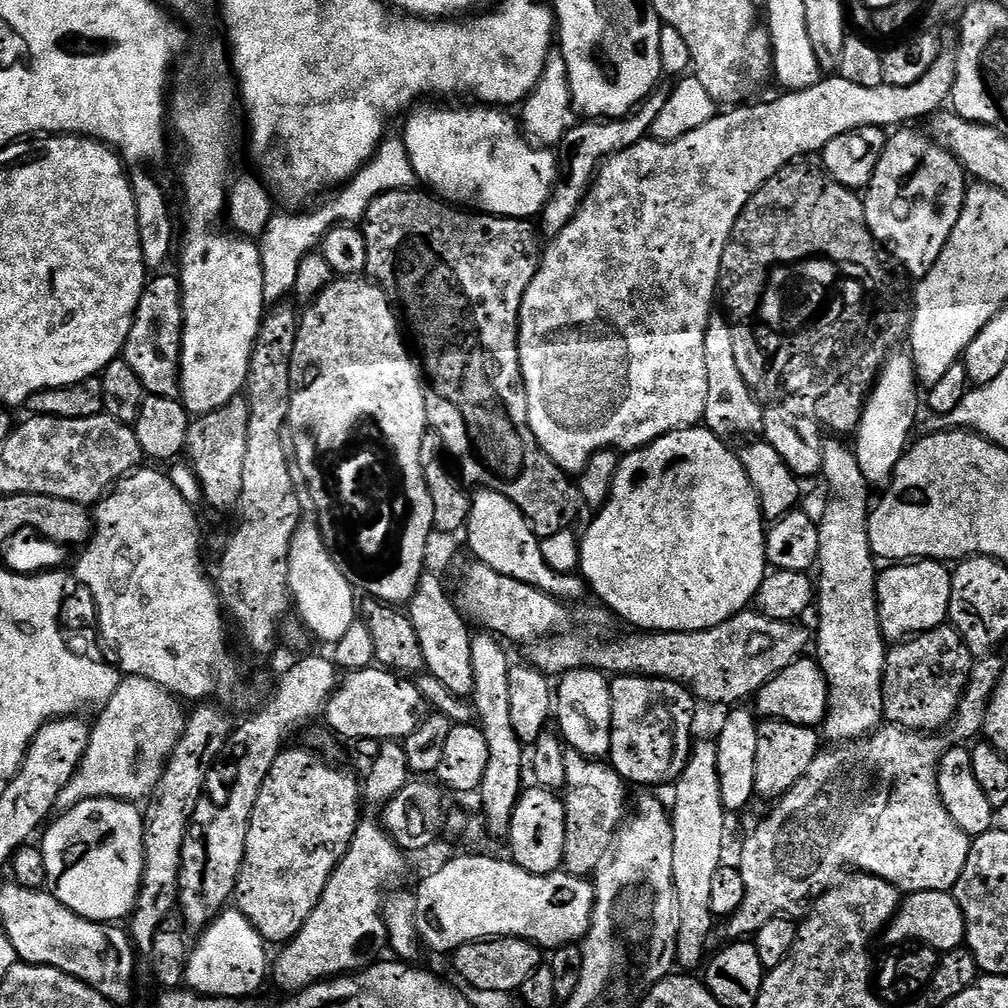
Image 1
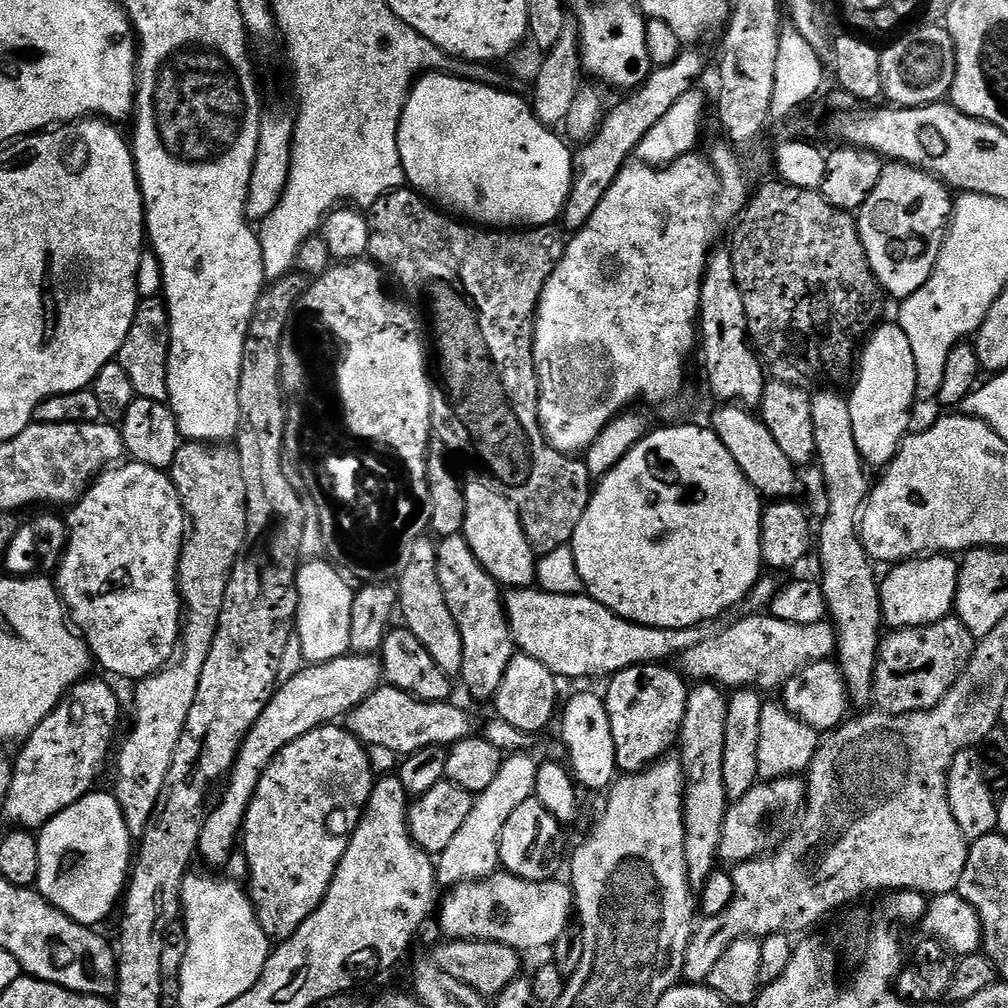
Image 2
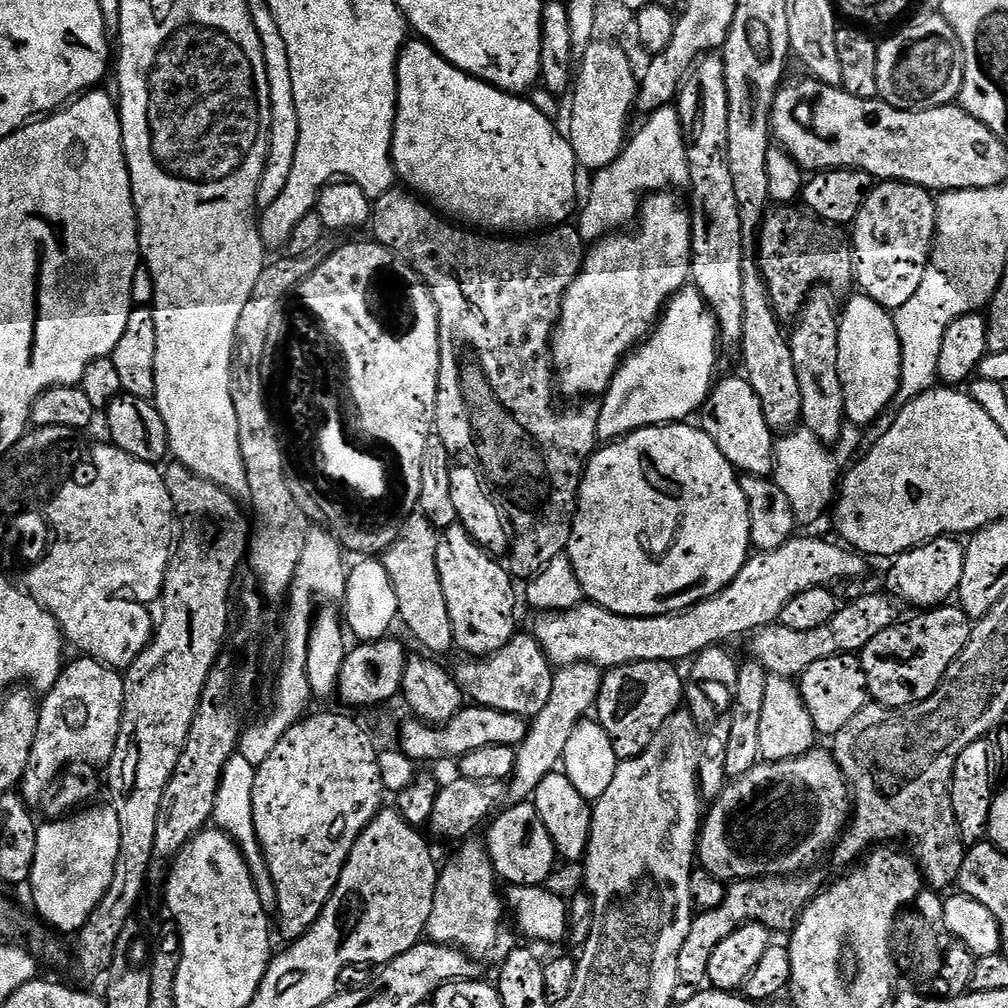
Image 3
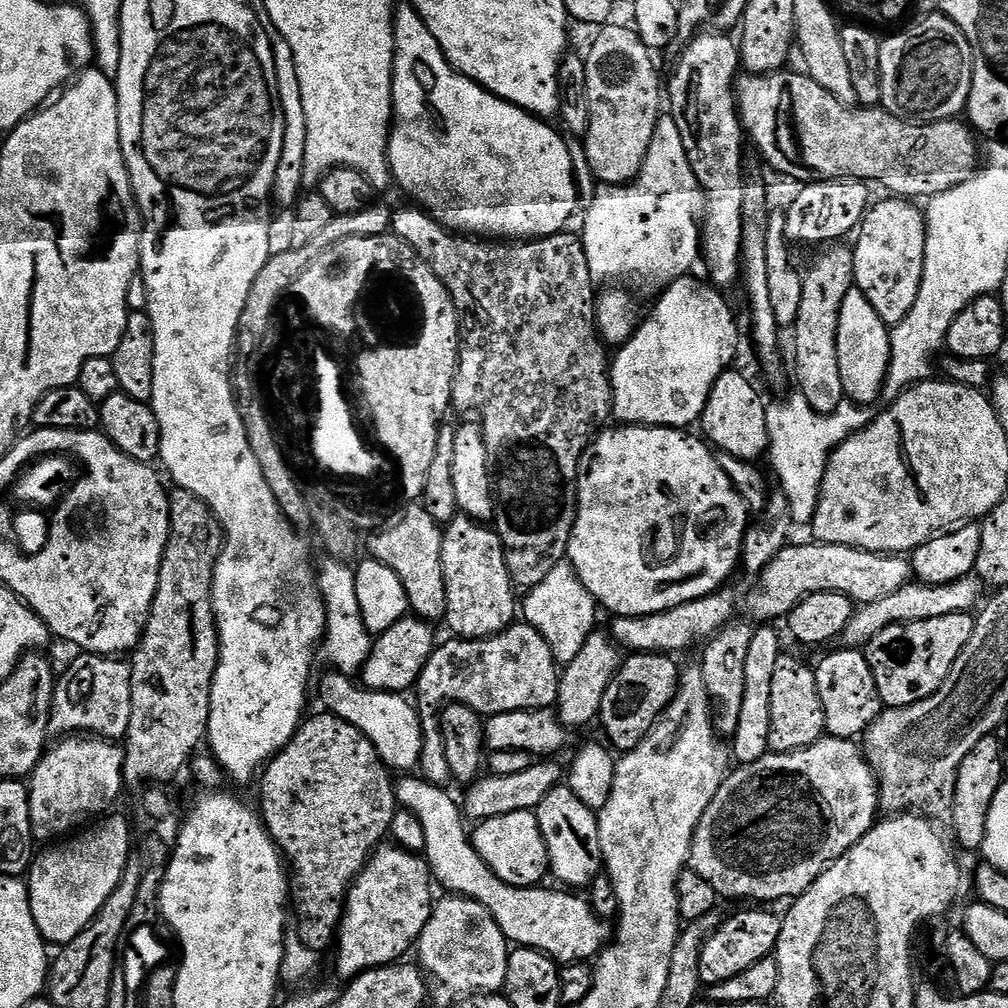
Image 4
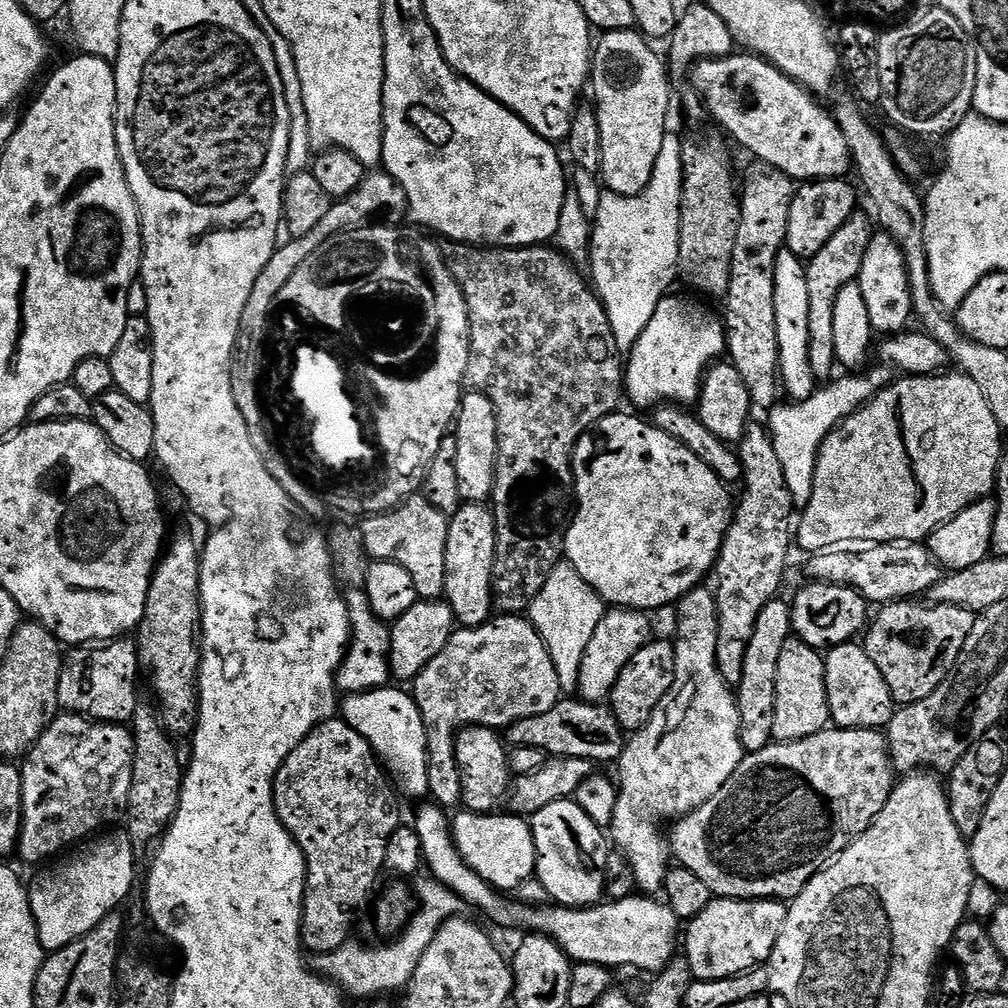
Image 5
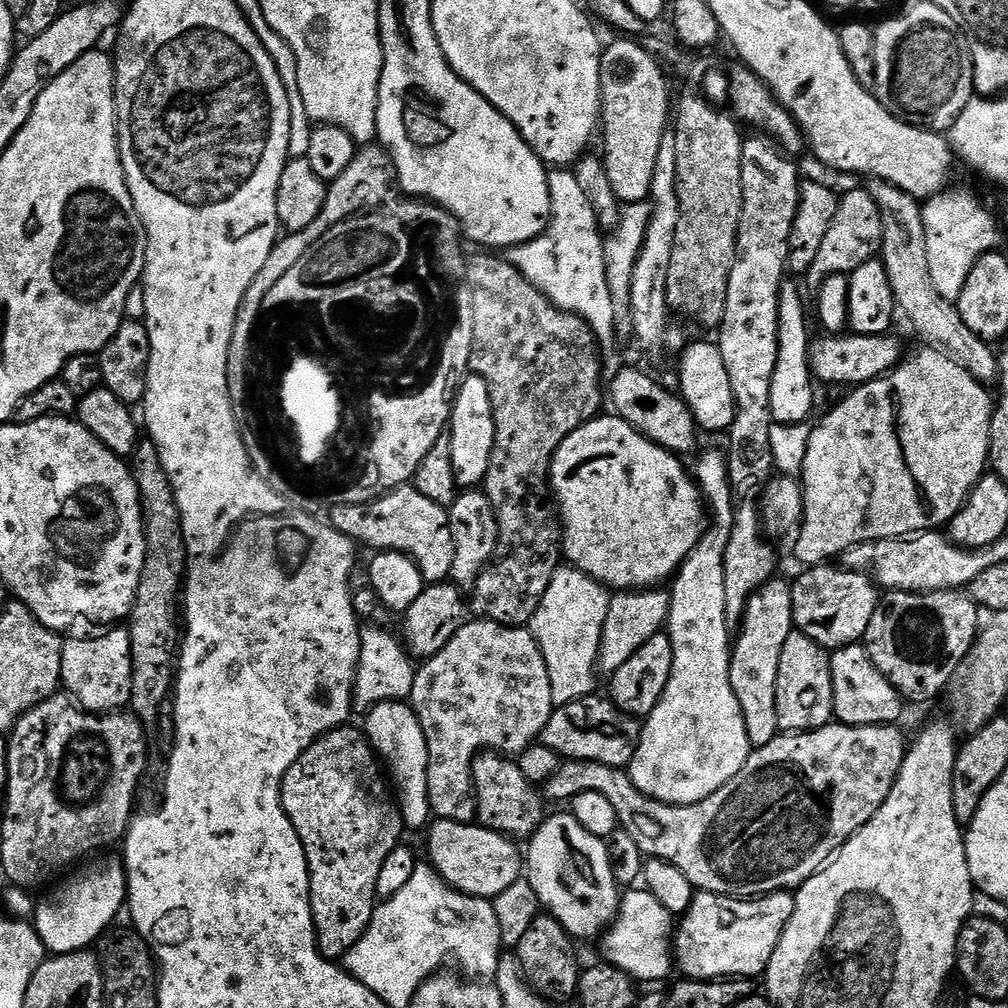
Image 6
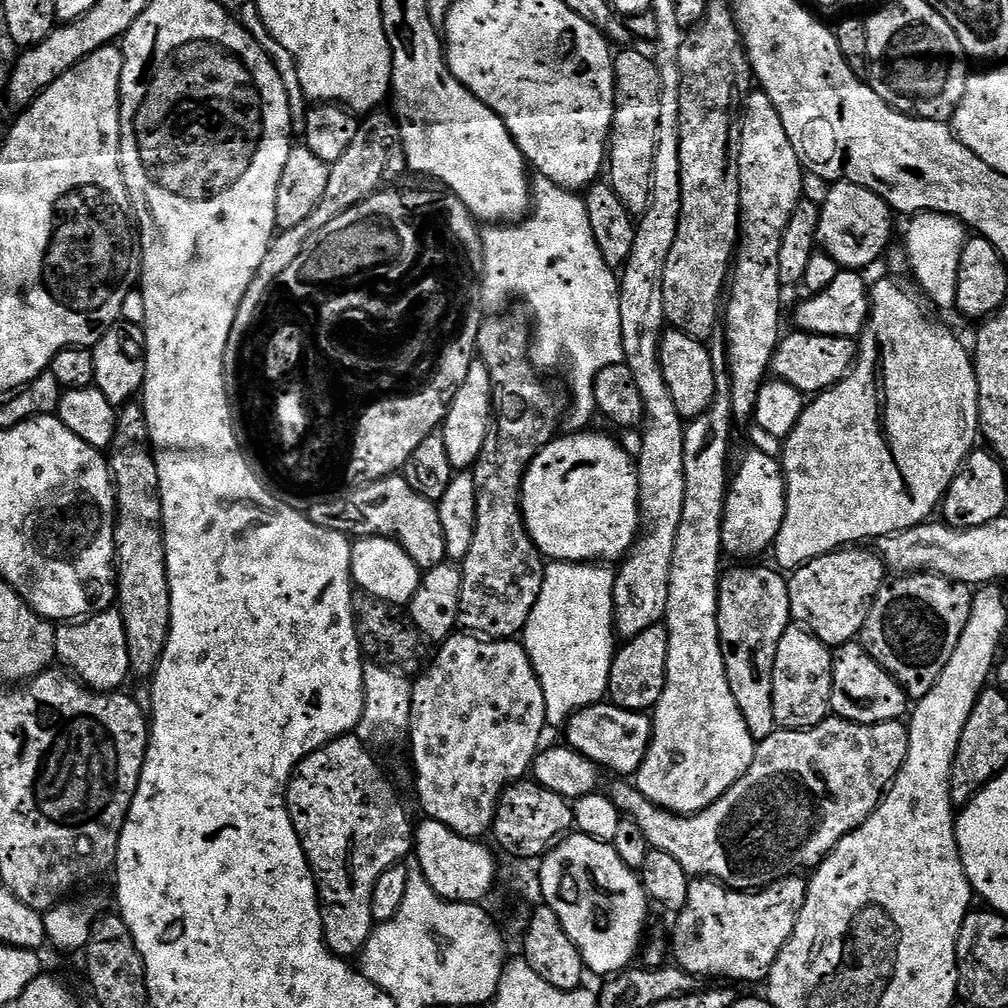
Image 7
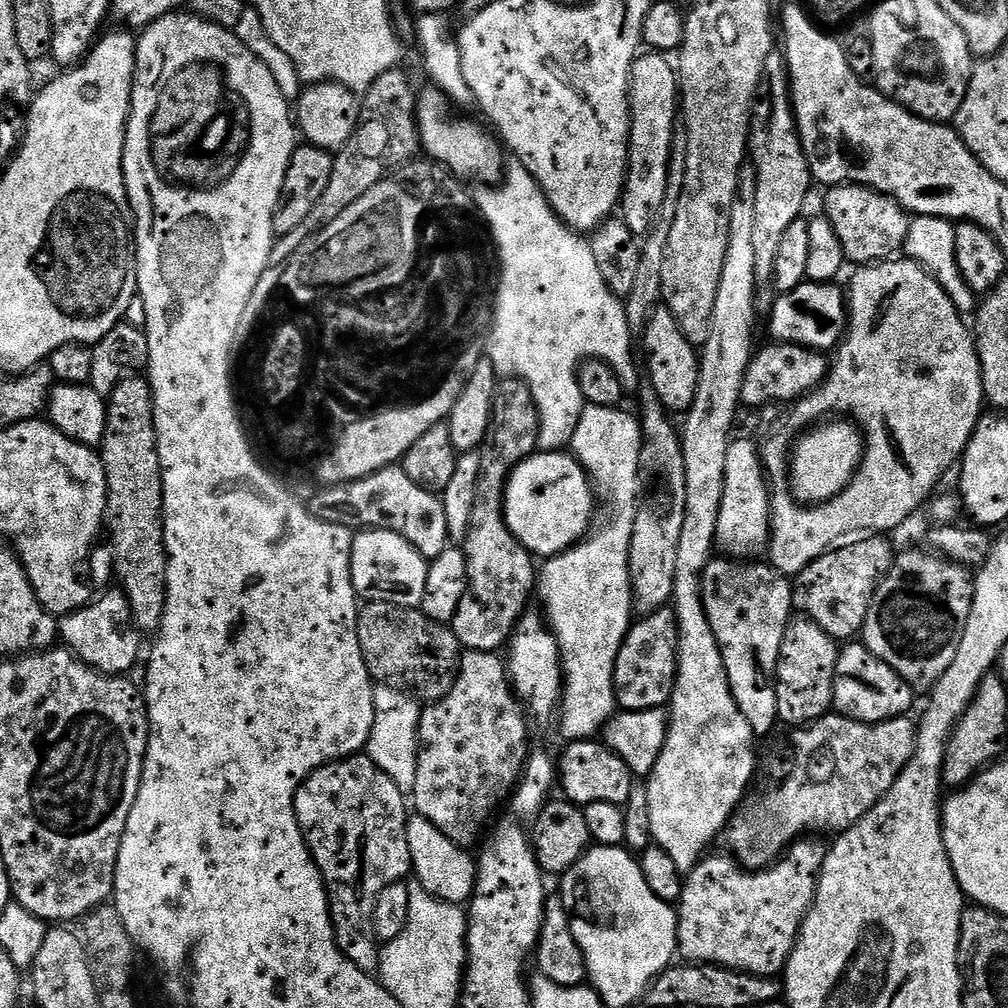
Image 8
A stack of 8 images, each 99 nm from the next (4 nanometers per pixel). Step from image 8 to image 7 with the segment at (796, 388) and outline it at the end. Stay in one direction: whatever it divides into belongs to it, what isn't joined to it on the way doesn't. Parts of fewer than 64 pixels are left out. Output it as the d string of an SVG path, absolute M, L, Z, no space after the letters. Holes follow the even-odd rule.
M792 330L774 350L770 372L775 379L789 383L803 394L819 394L848 376L856 364L857 355L858 344L855 339Z

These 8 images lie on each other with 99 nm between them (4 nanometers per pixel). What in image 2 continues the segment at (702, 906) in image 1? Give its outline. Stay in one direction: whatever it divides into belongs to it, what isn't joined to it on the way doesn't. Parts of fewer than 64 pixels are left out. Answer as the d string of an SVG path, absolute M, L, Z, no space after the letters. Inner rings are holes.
M700 682L689 689L686 714L683 716L683 726L680 728L680 761L684 770L686 785L684 789L684 849L686 850L686 866L688 883L693 889L699 890L706 882L710 873L716 870L722 840L722 826L725 824L725 814L728 813L729 799L726 794L722 777L723 751L725 749L726 719L729 713L729 697L727 693L711 682Z

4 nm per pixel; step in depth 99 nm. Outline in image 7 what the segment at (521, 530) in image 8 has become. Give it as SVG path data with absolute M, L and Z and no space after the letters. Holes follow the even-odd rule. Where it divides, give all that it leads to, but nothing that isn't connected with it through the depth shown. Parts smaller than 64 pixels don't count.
M592 431L557 435L532 459L524 475L524 487L520 489L524 524L540 555L552 562L623 561L642 531L637 461L614 437Z

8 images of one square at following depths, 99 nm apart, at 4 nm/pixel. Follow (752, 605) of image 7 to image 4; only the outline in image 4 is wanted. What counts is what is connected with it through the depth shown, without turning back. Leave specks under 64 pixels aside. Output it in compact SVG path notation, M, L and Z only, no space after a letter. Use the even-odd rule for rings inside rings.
M757 627L752 634L750 651L746 653L746 694L742 698L740 716L734 721L736 737L730 743L731 755L740 766L758 762L770 752L770 678L774 678L774 662L778 662L782 654L780 636L772 628L775 627Z

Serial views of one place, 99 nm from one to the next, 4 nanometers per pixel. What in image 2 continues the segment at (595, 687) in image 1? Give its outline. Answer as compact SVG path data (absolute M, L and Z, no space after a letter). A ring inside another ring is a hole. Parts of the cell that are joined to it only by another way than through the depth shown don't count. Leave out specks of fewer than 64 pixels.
M580 692L577 696L572 696L568 700L568 705L563 705L562 720L564 716L564 733L562 739L568 747L568 757L570 761L570 771L579 787L584 788L604 788L617 779L618 769L616 767L616 755L614 754L614 734L610 734L610 718L604 705L603 699L592 692Z

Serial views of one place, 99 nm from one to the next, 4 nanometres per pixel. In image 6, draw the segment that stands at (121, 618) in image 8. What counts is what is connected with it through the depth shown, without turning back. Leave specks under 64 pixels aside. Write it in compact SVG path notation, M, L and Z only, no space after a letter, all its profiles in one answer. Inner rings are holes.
M112 626L89 640L64 640L60 679L67 695L86 712L124 710L132 703L132 655L127 627Z

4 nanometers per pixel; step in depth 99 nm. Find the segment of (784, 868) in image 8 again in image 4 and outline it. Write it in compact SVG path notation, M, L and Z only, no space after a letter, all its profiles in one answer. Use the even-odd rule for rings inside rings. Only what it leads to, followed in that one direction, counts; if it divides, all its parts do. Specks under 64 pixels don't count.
M752 906L749 912L736 912L725 919L720 927L709 936L700 951L700 983L711 986L718 982L726 982L726 978L734 978L734 974L742 974L742 970L750 970L754 962L762 962L762 958L773 955L780 937L779 915L763 912L763 907Z

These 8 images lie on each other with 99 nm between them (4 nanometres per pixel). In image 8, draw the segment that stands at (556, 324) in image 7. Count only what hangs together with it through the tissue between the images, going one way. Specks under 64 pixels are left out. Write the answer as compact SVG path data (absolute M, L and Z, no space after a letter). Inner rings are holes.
M518 158L507 161L499 186L481 189L480 193L475 193L475 207L486 214L485 223L492 221L504 257L503 296L500 296L500 315L496 324L498 334L496 345L486 352L486 358L494 366L497 377L521 380L530 390L540 419L537 449L559 452L571 445L574 430L578 430L578 418L582 418L586 407L576 377L576 371L584 361L604 359L616 371L625 389L635 389L641 383L641 373L640 376L636 373L636 360L632 357L634 334L628 325L621 297L613 294L598 271L591 243L557 216L548 195Z

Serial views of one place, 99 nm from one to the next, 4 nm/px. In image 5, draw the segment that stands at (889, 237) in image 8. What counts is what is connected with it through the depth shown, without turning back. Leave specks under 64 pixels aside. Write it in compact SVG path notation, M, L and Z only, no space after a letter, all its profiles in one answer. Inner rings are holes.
M853 214L842 226L838 226L834 238L818 250L811 260L807 261L806 283L810 296L809 312L809 366L816 378L831 377L832 367L837 367L834 350L834 302L842 290L842 286L853 283L862 270L862 258L870 246L874 235L874 224L863 214Z

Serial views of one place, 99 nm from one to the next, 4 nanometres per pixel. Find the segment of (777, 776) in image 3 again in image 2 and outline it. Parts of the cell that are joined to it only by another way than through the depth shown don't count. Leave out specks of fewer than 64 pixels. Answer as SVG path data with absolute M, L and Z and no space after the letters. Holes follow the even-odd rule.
M784 776L780 780L757 783L742 799L729 803L722 826L719 859L732 860L733 865L743 860L771 854L792 835L806 807L806 784L800 776Z

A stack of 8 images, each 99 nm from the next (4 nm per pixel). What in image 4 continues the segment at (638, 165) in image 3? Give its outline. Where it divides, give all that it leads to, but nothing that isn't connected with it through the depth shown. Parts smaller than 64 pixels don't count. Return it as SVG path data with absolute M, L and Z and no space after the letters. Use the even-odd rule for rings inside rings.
M670 114L661 115L656 122L655 134L652 135L650 146L644 155L644 161L640 165L640 172L636 179L629 181L626 185L601 184L595 185L595 190L590 198L586 214L584 216L584 224L580 229L580 237L583 242L583 249L586 252L587 265L590 268L593 281L600 280L616 280L618 278L638 278L646 282L662 282L669 283L681 276L687 275L693 271L692 266L696 260L699 261L702 252L702 230L700 221L705 210L704 192L700 190L700 184L693 176L690 170L689 159L686 158L685 146L682 143L682 136L678 134L677 124L674 122Z

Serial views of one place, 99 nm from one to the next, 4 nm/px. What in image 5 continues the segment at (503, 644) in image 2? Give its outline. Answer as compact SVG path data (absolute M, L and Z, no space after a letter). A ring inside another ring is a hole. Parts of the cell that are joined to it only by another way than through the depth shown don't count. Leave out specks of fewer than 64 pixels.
M480 502L461 503L448 522L444 596L452 607L453 617L465 628L487 624L494 612L492 577L496 567L497 527L493 509L484 507L488 506Z

